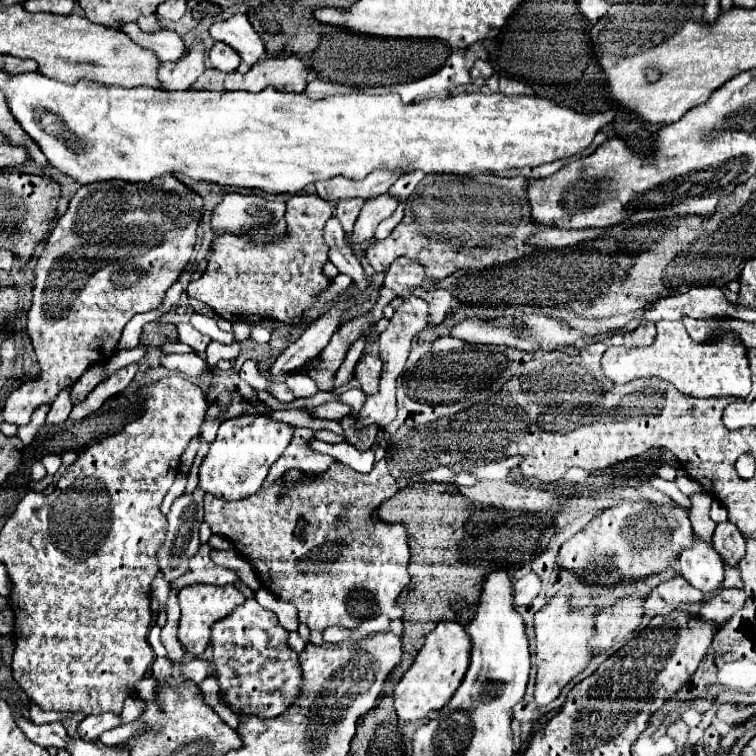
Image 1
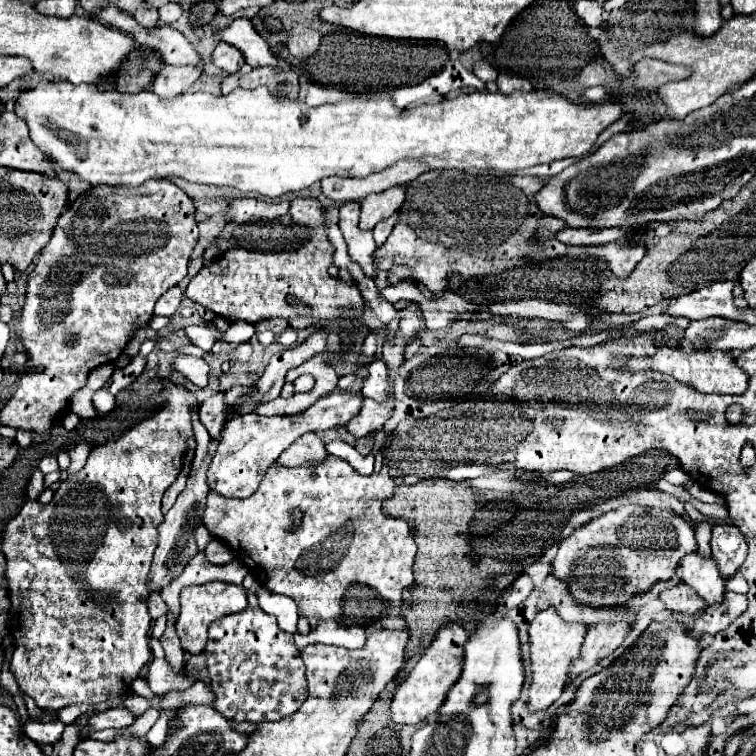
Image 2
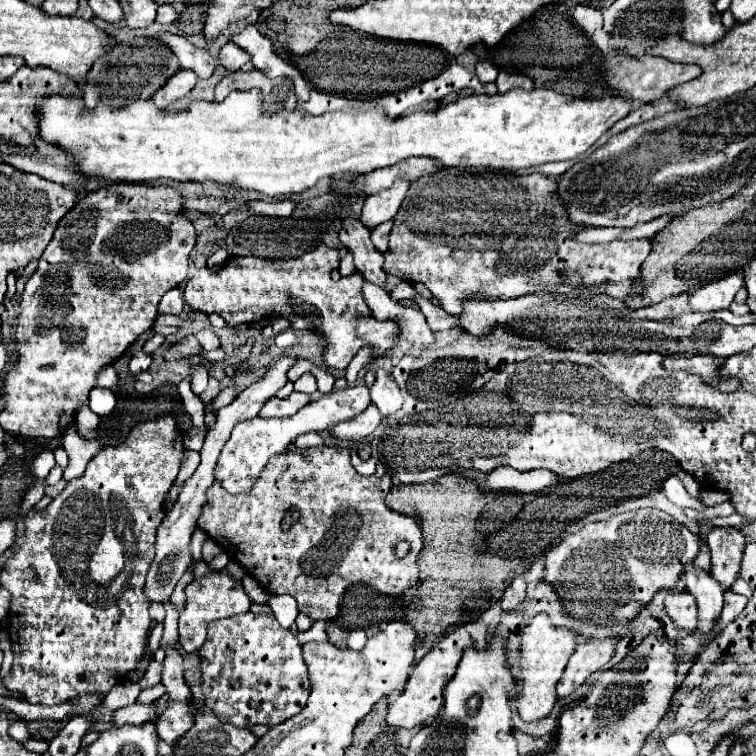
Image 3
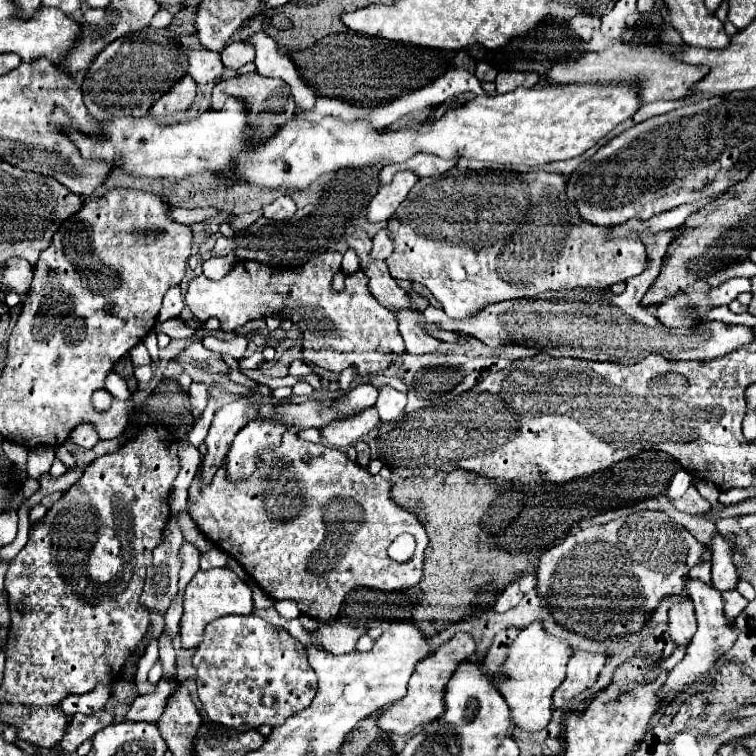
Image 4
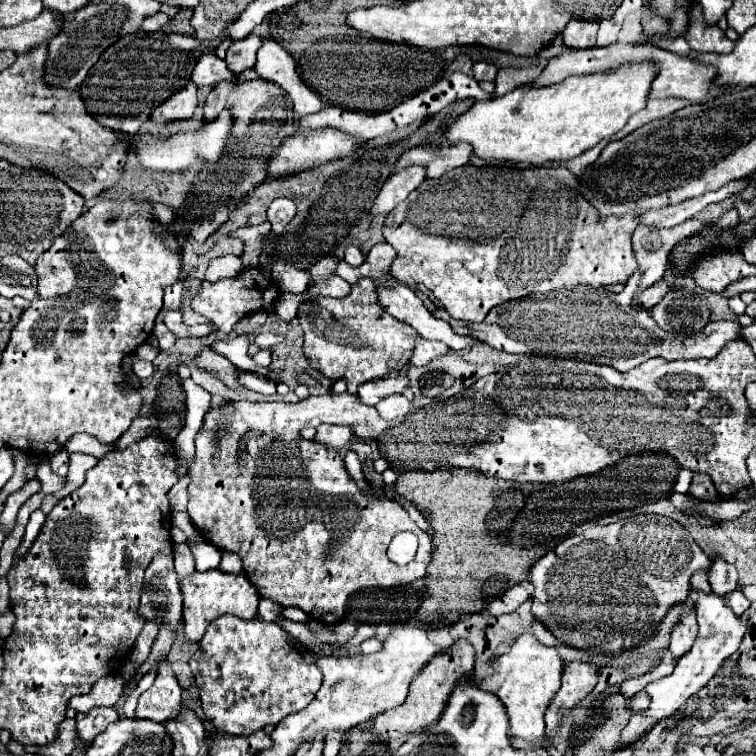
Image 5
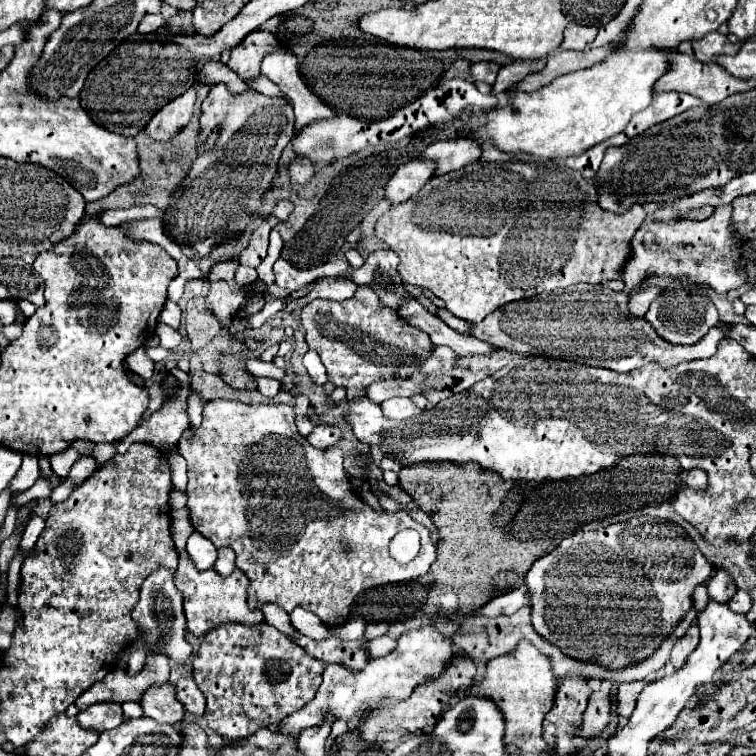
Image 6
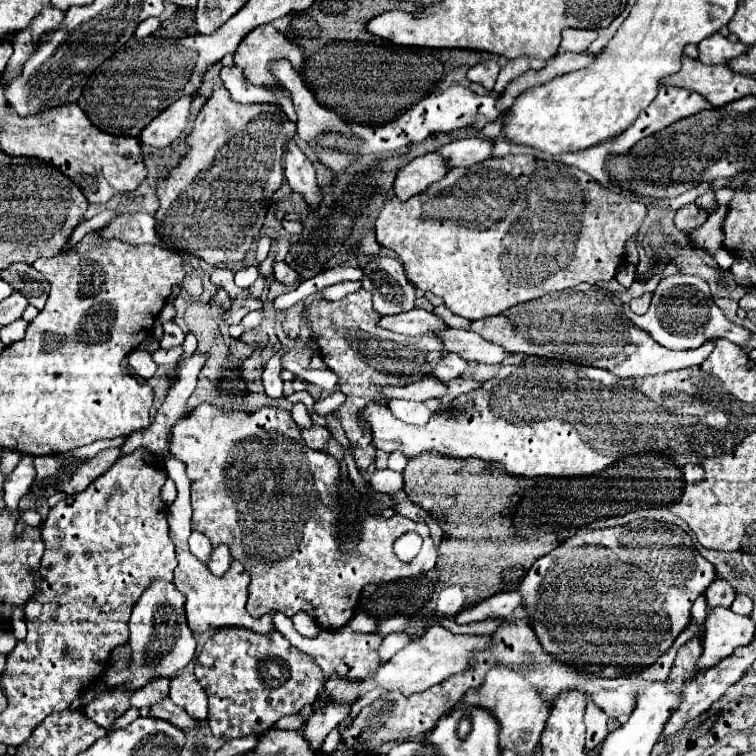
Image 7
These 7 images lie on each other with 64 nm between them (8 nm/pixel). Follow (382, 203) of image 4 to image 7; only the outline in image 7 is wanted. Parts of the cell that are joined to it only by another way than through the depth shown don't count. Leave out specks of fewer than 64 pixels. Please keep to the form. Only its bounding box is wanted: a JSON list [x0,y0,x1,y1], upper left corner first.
[394,152,448,200]

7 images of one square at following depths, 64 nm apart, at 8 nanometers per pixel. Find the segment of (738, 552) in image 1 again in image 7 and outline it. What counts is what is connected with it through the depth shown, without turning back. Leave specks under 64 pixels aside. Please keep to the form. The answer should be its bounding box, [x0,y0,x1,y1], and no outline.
[706,578,736,608]

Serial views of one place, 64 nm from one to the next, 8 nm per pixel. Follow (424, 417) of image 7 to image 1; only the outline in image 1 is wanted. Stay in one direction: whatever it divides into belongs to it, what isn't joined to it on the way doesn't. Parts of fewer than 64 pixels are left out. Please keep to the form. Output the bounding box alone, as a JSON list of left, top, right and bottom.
[354,354,382,394]

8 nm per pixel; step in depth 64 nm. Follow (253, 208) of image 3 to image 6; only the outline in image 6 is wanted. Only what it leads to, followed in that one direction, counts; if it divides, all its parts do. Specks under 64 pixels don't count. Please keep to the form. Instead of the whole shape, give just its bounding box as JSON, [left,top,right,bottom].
[272,200,292,222]

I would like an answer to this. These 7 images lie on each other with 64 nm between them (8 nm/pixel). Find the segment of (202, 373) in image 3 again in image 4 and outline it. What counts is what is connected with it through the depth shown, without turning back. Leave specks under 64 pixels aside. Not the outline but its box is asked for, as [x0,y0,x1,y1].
[190,382,208,420]

